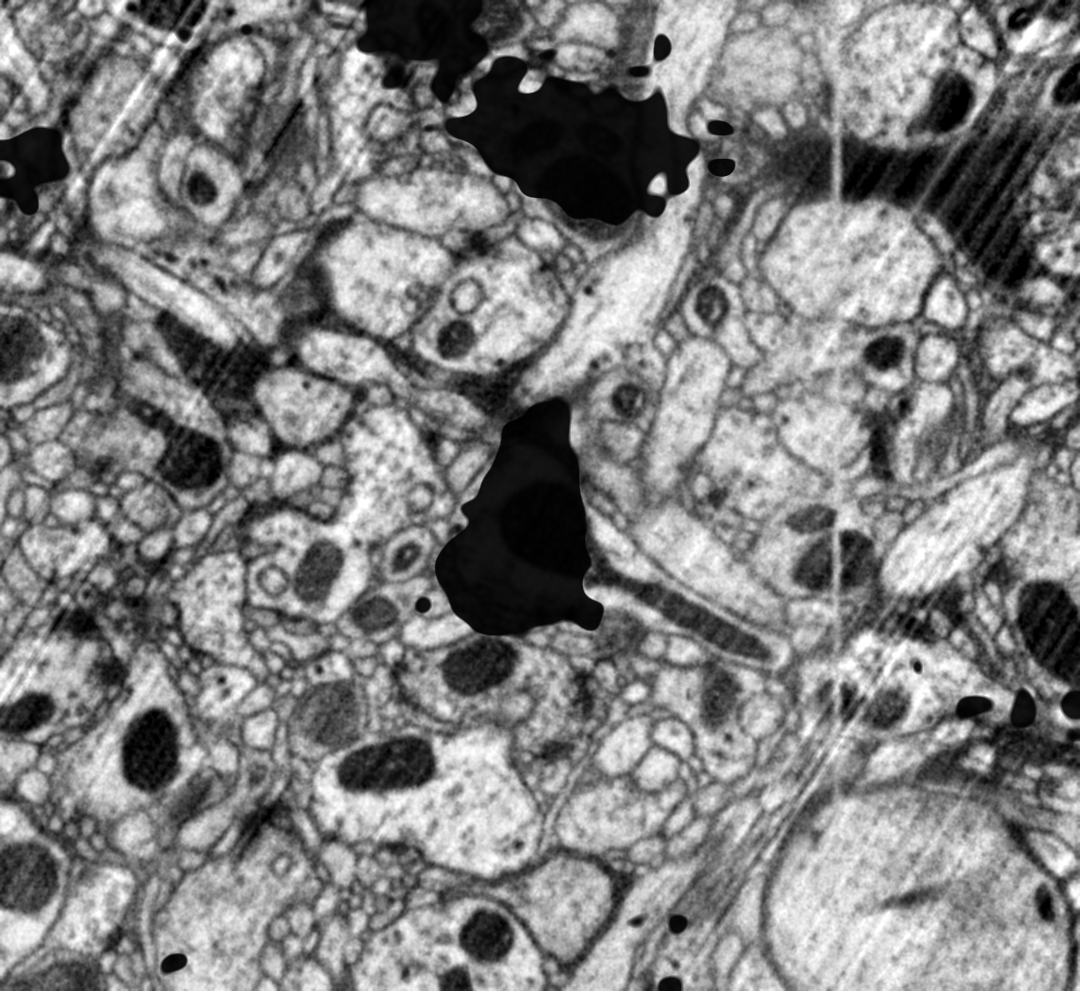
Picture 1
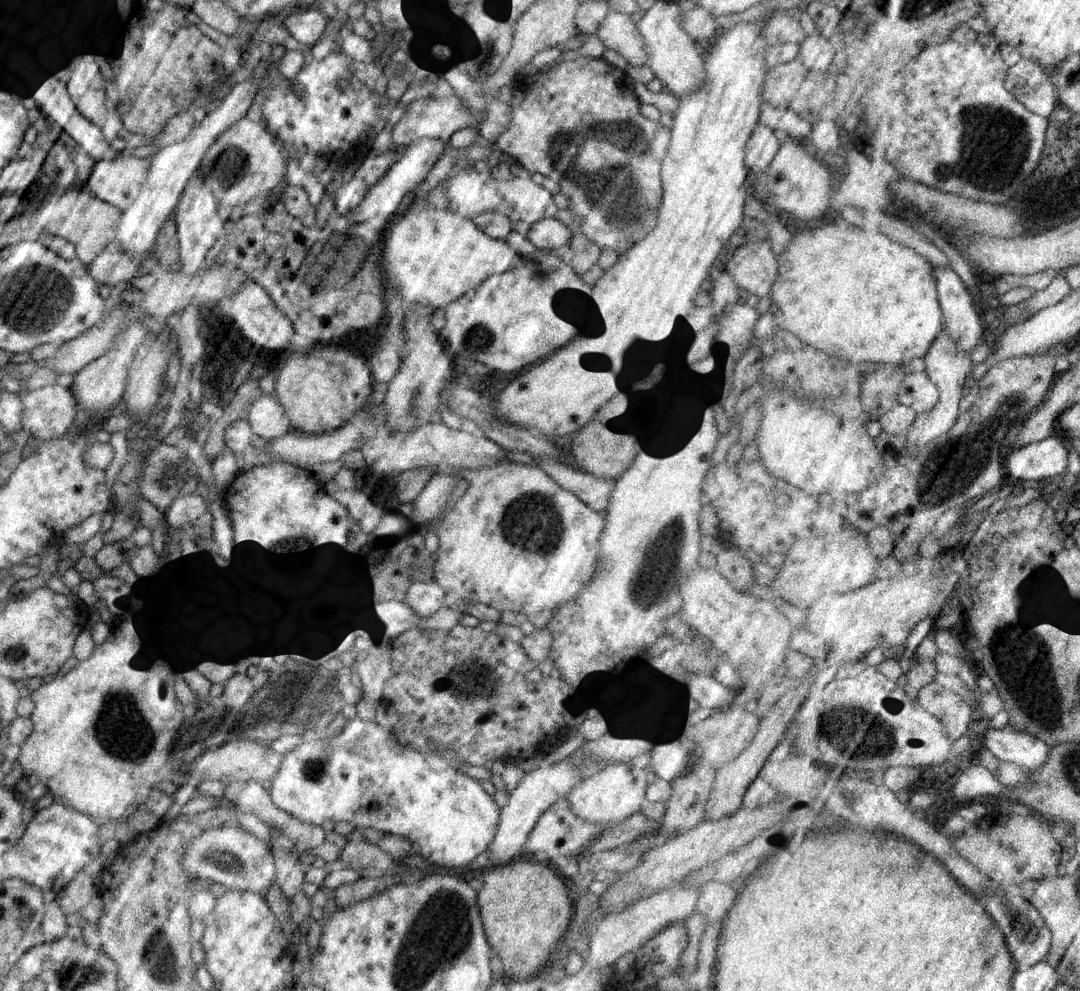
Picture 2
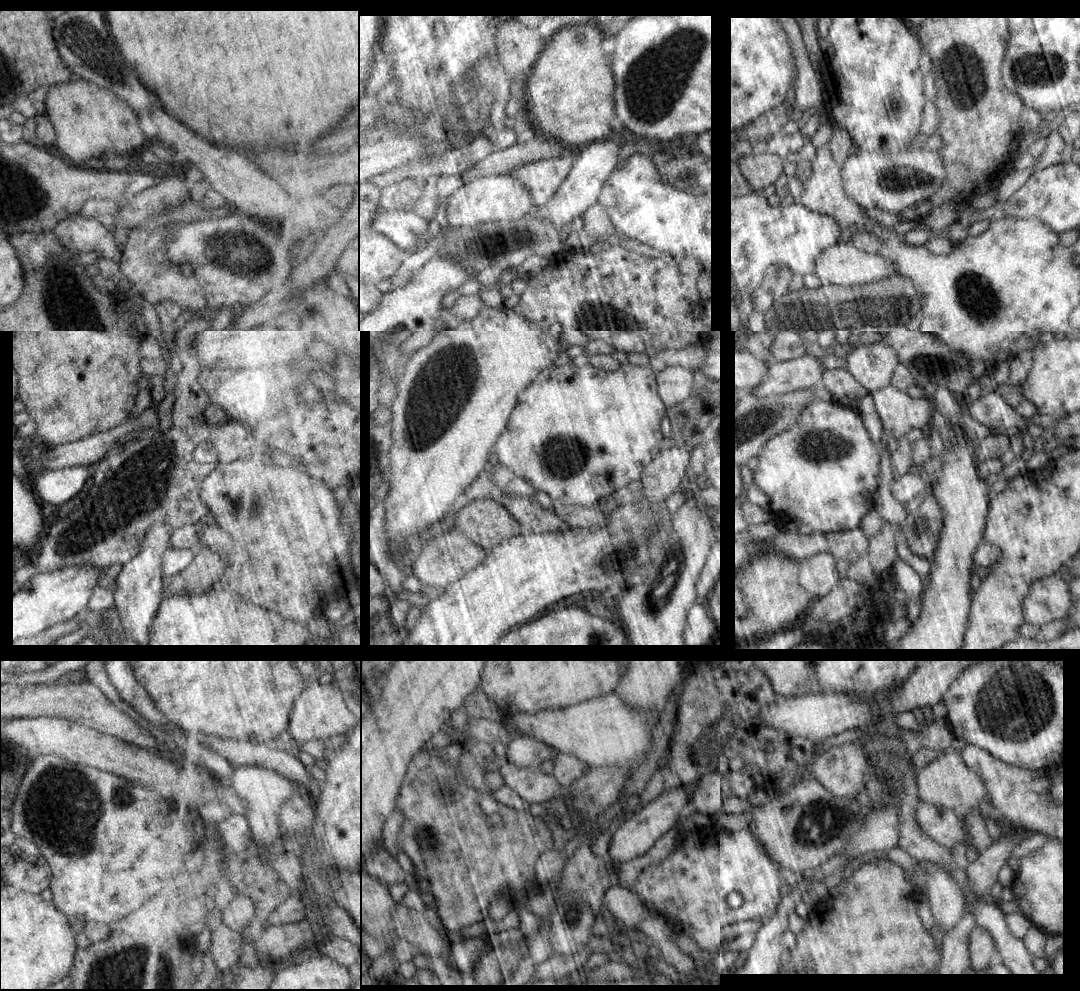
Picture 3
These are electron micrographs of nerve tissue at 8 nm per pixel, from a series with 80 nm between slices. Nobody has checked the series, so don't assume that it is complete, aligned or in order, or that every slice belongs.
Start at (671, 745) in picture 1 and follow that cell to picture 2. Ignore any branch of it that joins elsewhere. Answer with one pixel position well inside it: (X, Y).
(669, 759)

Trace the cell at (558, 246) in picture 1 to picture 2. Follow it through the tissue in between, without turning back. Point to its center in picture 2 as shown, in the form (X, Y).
(547, 235)

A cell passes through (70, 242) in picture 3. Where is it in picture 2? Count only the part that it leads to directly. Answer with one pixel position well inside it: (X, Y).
(1030, 753)

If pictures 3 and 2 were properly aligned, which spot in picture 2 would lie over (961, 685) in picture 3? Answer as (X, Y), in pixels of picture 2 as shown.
(89, 319)

